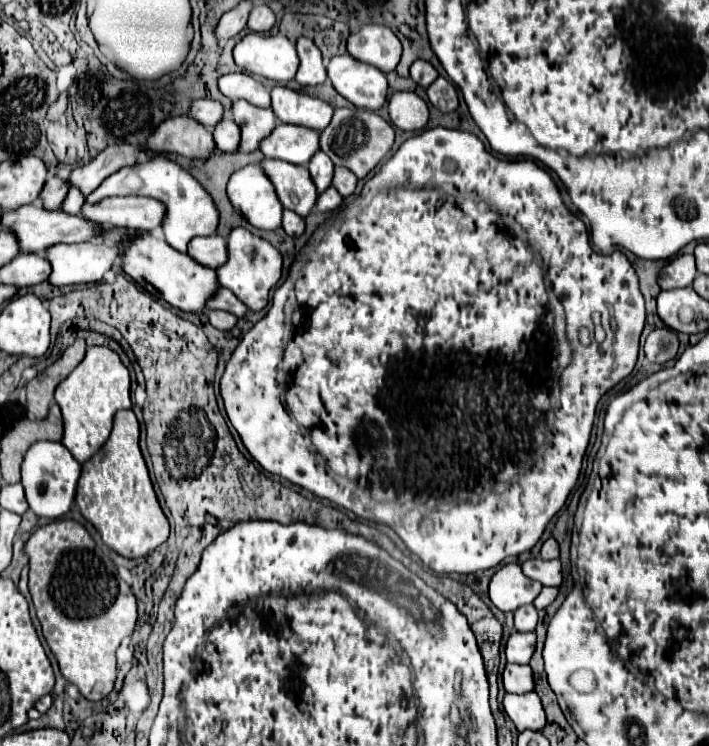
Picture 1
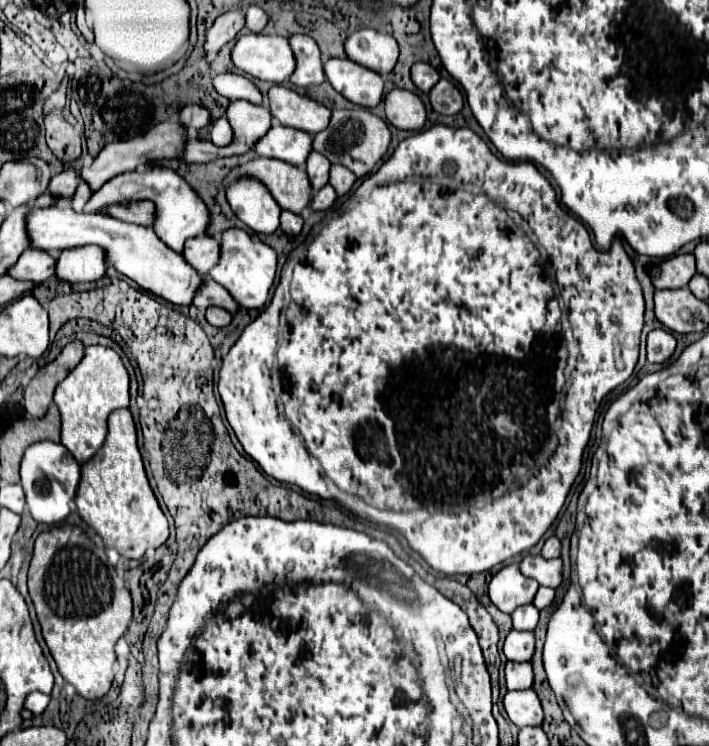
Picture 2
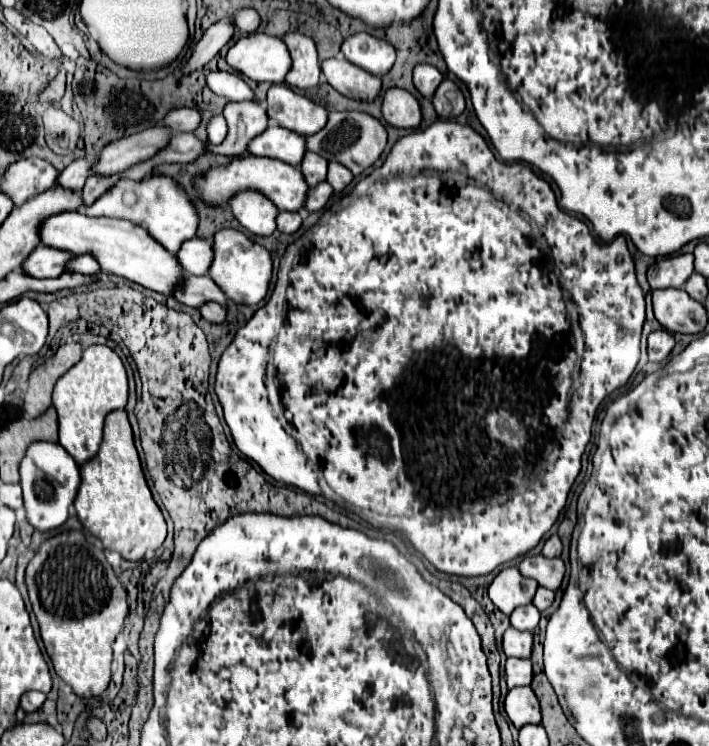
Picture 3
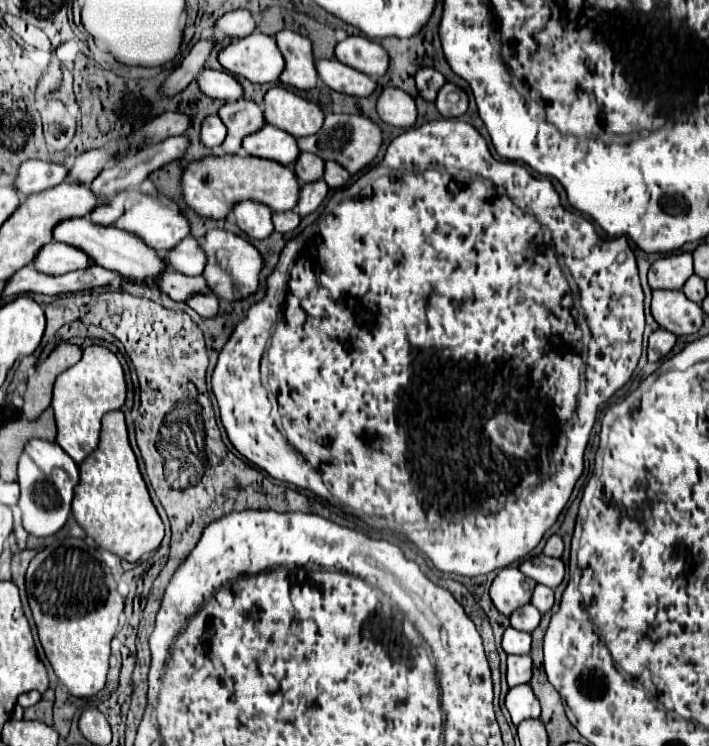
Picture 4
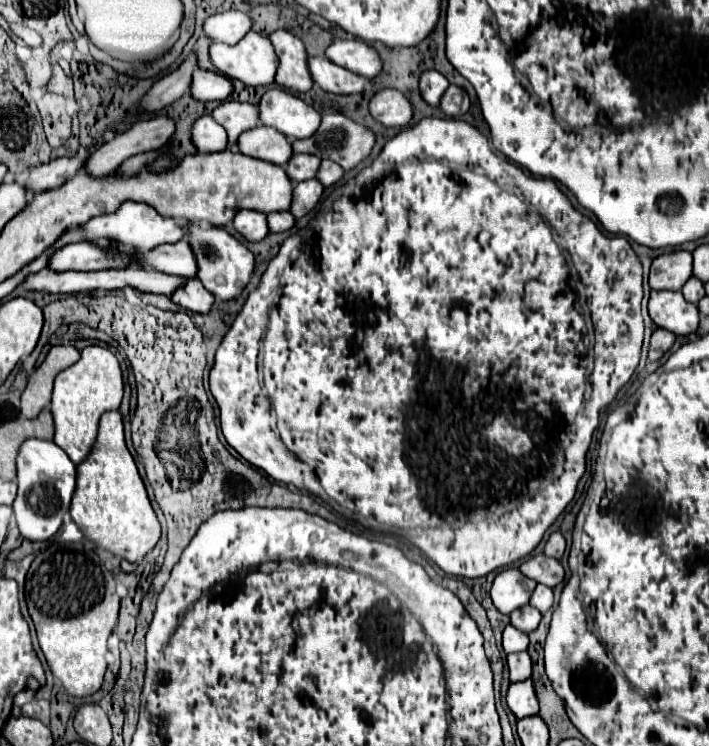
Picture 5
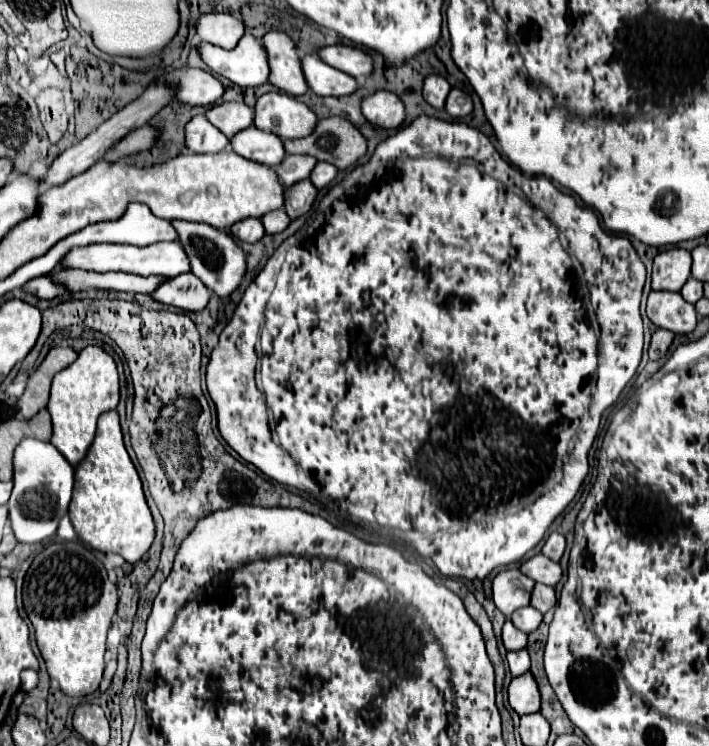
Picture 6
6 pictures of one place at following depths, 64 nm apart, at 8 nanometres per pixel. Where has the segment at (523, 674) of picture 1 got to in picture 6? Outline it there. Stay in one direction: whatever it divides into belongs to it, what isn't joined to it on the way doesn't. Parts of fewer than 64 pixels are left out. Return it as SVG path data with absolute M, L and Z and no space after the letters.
M526 650L508 652L506 660L508 660L510 672L512 672L512 676L514 676L514 678L516 678L516 676L522 676L522 674L526 674L526 672L530 670L530 656L528 656L528 652L526 652Z

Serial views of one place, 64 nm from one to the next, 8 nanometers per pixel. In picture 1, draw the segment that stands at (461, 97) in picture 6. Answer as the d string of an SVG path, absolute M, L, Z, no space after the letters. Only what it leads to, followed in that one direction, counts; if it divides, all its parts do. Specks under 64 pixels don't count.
M438 78L434 80L428 90L426 90L426 96L428 100L432 102L434 108L438 108L440 112L454 112L458 108L458 94L456 94L456 88L444 80L444 78Z

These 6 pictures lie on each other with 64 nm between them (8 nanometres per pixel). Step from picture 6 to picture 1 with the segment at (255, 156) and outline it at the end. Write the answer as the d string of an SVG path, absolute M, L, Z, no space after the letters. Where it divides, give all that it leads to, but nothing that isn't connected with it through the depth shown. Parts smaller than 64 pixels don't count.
M278 124L274 132L262 140L260 150L266 158L286 160L290 164L308 164L310 158L320 150L320 132L306 130L302 126Z

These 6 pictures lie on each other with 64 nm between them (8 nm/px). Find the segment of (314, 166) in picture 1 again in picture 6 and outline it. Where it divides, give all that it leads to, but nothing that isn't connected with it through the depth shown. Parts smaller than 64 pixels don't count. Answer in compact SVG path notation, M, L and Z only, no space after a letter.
M286 156L282 160L282 164L276 166L276 172L284 186L292 186L300 180L306 180L310 176L310 172L314 170L316 162L318 160L310 158L310 156Z

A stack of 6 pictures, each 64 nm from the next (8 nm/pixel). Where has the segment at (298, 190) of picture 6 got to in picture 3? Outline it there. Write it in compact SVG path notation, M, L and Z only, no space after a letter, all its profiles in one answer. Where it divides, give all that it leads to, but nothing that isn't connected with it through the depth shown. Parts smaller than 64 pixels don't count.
M322 182L322 184L318 184L316 188L312 188L310 192L308 192L308 198L306 198L306 210L308 212L316 212L316 210L320 210L320 208L324 208L326 206L326 202L330 200L330 196L332 196L332 186L328 184L328 182Z

